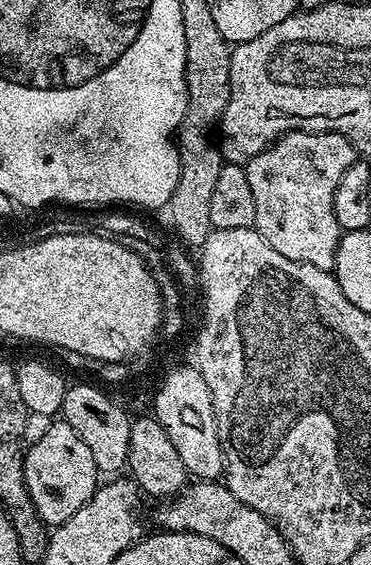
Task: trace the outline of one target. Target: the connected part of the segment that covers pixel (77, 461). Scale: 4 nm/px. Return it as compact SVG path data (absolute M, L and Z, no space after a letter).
M54 421L43 438L28 444L24 457L27 493L31 493L39 517L50 528L58 527L67 517L79 513L97 492L99 472L95 457L91 457L91 449L83 445L83 437L64 421Z

